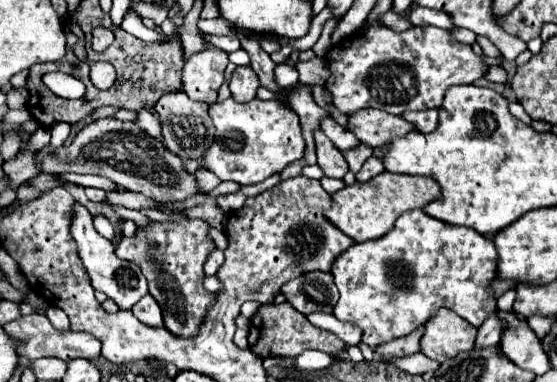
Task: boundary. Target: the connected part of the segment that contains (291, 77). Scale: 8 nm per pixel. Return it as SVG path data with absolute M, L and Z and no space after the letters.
M282 63L276 67L276 83L284 89L298 83L298 71L290 63Z

